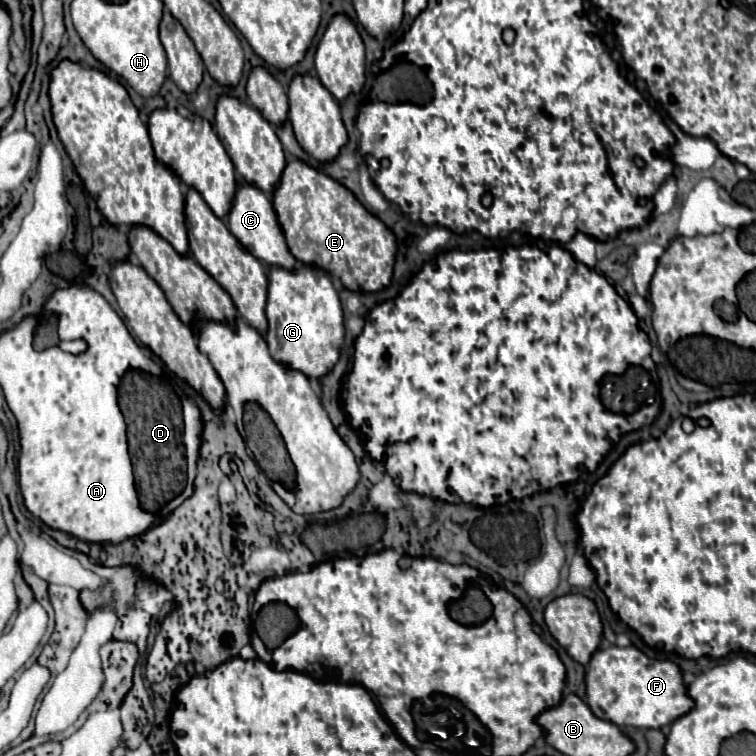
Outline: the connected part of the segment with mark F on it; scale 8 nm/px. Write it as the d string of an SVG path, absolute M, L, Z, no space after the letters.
M634 646L596 650L586 670L586 702L594 716L616 726L662 728L692 710L692 698L682 682L680 668L668 660L652 660Z

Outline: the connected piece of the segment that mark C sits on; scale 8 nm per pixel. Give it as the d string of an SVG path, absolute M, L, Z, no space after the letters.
M248 182L238 184L238 190L232 200L232 208L226 216L226 222L228 222L230 232L240 240L240 244L248 252L252 252L252 256L256 256L258 260L266 262L268 266L276 264L280 268L294 268L296 266L296 258L290 254L286 240L284 240L284 234L282 234L282 228L276 220L272 200L254 184L248 184Z

